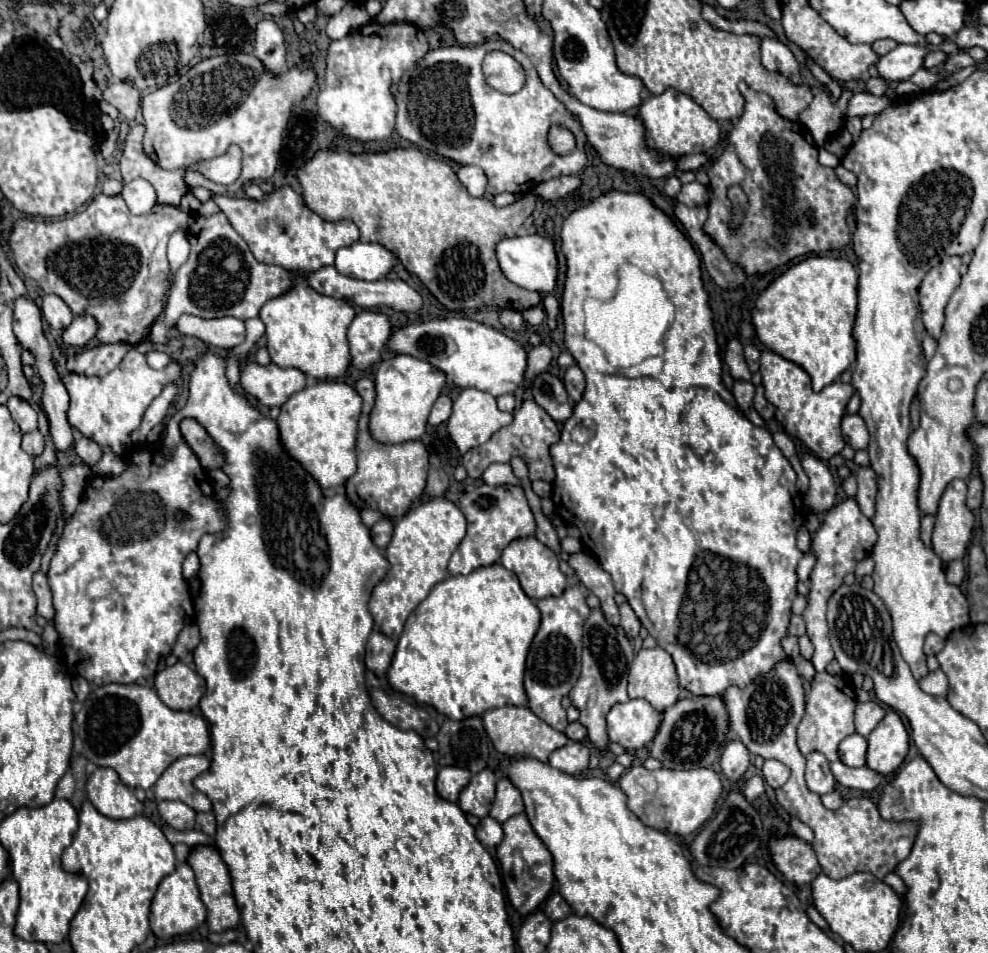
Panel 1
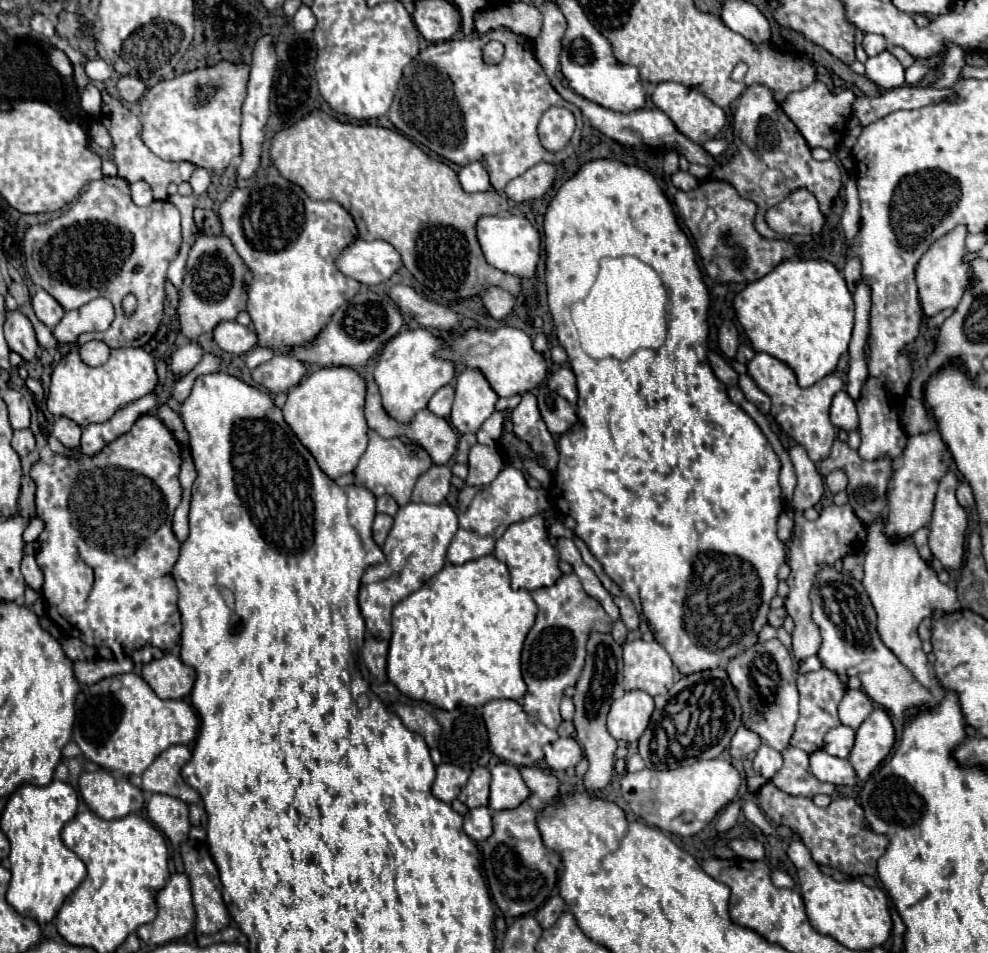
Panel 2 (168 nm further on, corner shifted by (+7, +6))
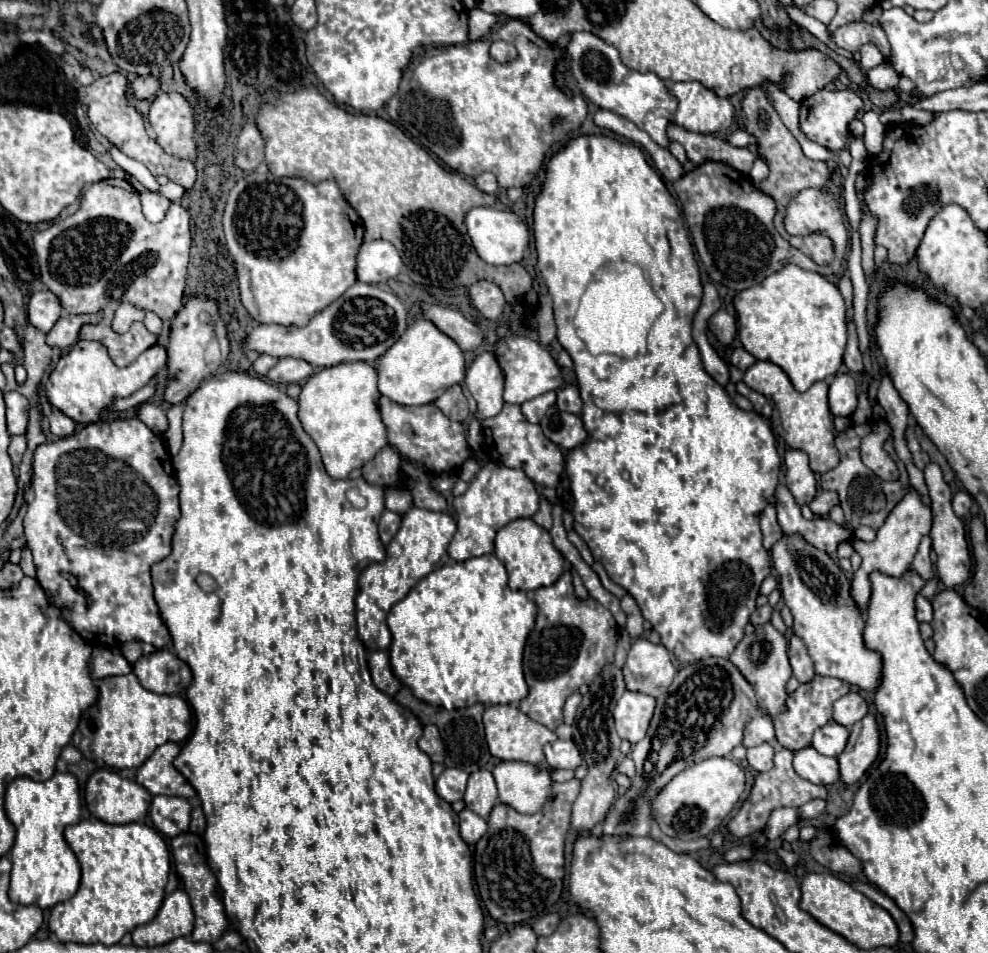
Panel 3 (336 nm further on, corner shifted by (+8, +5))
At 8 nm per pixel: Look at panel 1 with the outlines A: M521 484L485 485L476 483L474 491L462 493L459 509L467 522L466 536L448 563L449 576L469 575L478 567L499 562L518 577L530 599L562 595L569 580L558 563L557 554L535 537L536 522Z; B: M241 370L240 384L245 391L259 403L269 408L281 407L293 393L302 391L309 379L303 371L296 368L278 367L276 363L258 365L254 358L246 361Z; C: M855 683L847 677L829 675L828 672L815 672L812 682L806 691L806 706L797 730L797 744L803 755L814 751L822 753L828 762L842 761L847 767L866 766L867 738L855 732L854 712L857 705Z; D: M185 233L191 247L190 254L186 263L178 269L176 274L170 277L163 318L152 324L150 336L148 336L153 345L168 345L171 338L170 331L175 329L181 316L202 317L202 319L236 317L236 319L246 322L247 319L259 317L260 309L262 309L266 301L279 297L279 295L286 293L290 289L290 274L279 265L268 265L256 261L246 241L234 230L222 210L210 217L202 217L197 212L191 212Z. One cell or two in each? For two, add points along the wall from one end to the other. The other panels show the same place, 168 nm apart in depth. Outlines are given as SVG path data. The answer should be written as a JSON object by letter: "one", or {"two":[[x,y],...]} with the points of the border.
{"A":{"two":[[534,535],[530,534],[514,538],[501,551],[499,561]]},"B":"one","C":{"two":[[854,731],[837,745],[839,760]]},"D":"one"}

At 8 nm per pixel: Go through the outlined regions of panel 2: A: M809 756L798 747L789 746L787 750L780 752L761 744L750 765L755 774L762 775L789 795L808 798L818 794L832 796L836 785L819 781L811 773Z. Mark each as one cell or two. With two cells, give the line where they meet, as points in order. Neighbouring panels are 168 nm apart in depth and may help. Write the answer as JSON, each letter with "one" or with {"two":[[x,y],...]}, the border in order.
{"A":{"two":[[782,752],[782,766],[770,780]]}}

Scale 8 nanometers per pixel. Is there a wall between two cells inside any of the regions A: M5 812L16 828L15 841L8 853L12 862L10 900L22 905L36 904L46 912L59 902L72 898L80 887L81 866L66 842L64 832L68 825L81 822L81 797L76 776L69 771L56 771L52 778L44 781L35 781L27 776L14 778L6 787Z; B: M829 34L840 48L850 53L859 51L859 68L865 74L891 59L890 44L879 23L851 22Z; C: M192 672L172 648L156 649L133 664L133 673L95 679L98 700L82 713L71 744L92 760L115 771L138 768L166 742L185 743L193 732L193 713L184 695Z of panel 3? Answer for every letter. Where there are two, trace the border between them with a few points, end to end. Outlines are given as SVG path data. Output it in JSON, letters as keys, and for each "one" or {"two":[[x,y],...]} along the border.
{"A":"one","B":{"two":[[859,50],[864,43],[872,43],[888,59]]},"C":{"two":[[133,672],[137,680],[151,691],[180,694],[183,696]]}}

